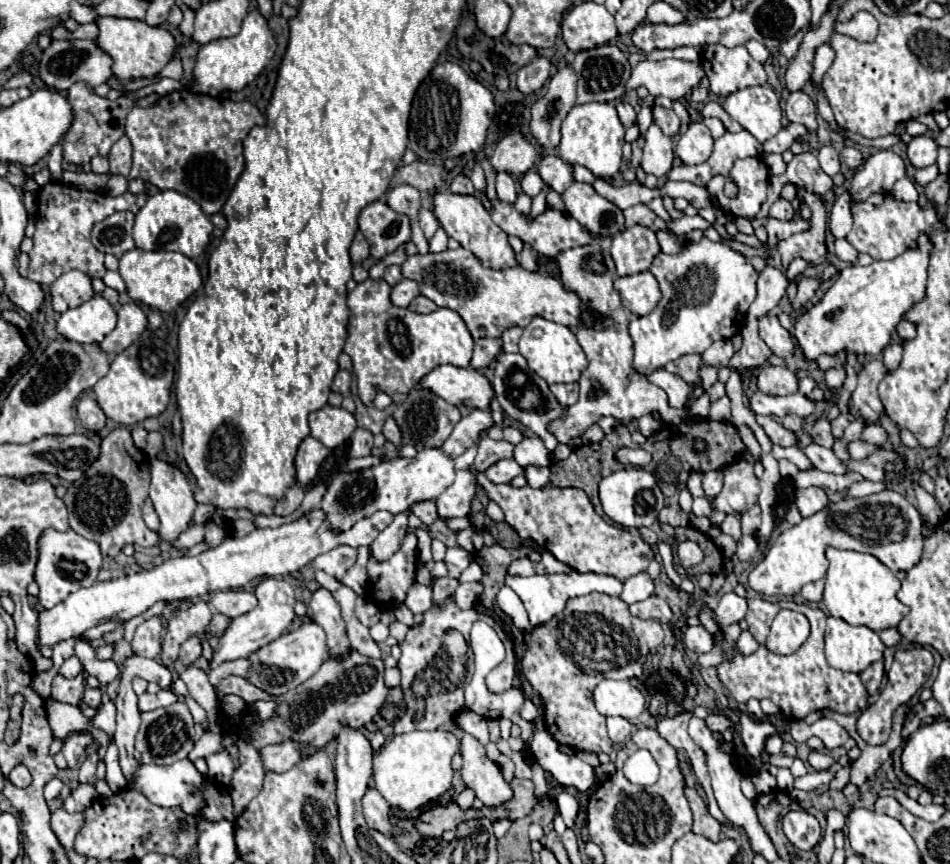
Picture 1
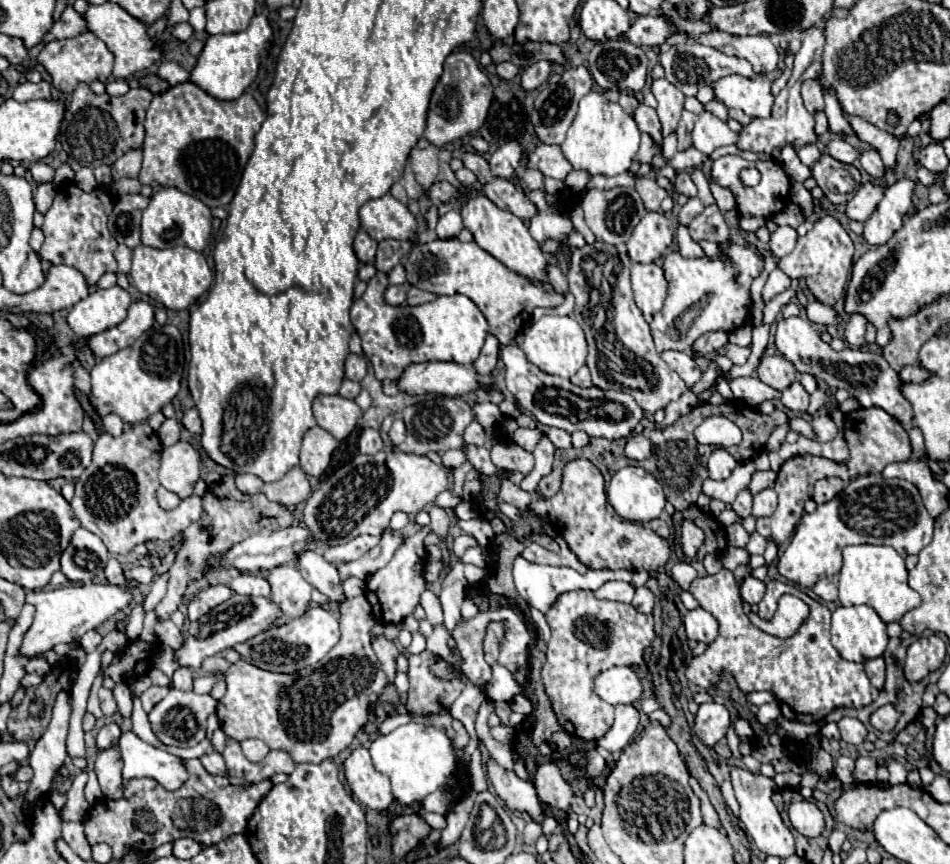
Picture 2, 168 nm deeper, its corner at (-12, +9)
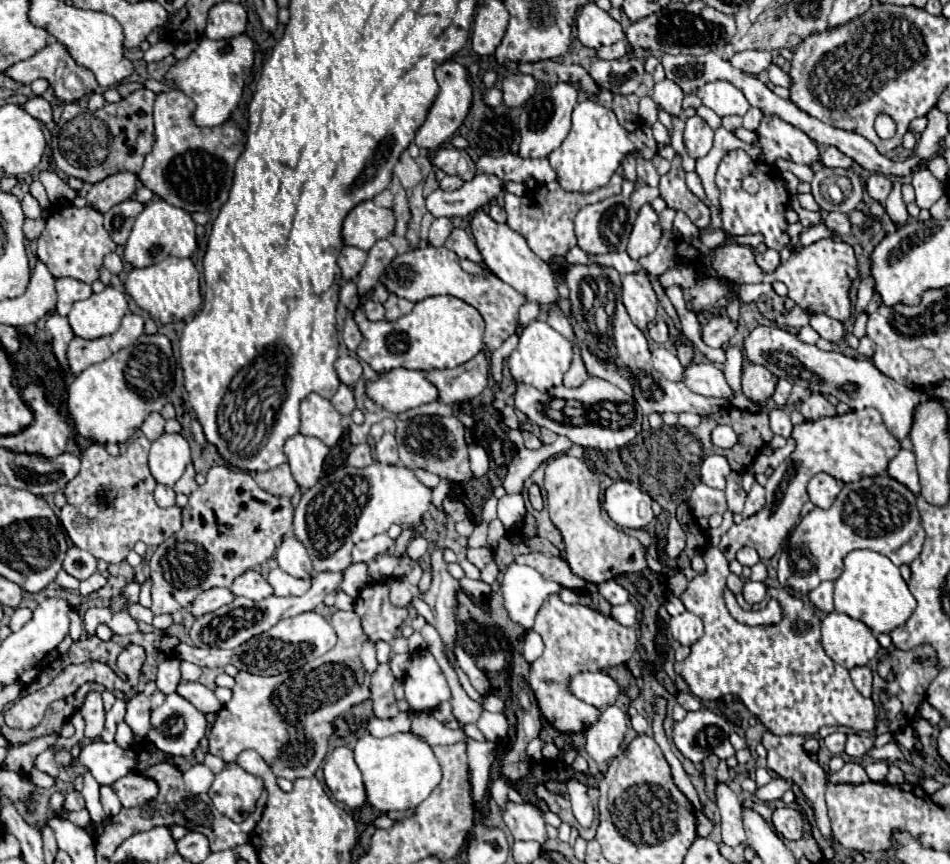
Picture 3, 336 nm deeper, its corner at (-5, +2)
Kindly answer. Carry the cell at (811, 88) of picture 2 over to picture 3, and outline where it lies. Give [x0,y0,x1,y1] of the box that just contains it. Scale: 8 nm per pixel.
[767,63,789,88]

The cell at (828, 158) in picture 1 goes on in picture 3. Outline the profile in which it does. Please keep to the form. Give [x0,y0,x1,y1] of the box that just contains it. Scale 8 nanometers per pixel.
[821,147,853,169]

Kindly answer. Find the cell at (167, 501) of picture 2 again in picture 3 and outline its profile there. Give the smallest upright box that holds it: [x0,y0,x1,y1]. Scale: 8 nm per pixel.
[155,485,175,507]

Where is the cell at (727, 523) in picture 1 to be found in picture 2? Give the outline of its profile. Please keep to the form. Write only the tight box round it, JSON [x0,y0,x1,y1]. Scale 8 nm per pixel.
[732,490,752,518]

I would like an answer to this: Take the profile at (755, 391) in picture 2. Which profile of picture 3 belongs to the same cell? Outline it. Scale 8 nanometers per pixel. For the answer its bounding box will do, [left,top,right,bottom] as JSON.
[683,363,733,397]

